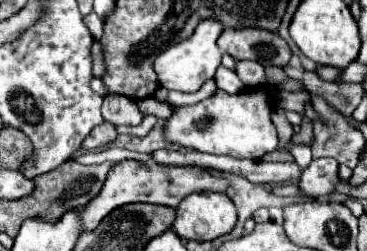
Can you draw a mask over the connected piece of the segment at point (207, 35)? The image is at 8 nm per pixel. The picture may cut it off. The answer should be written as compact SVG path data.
M201 21L193 33L193 37L161 51L155 59L155 73L159 77L159 85L165 89L177 89L183 93L195 93L201 89L201 85L209 79L213 79L217 67L221 65L223 51L217 47L217 37L221 35L223 25L217 21Z

